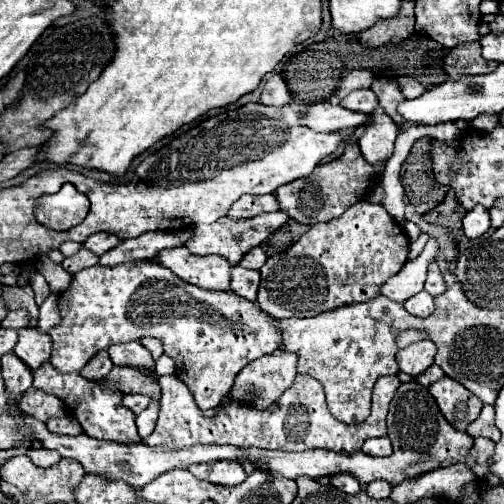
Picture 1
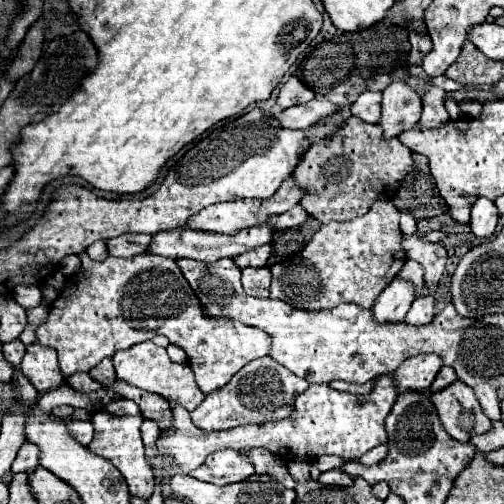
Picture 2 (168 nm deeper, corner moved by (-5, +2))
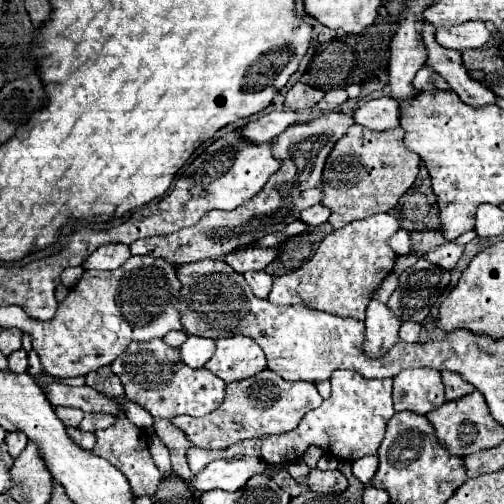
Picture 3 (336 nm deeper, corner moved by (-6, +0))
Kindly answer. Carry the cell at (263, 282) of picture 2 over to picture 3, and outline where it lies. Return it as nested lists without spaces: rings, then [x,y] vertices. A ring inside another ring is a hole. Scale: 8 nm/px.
[[[245,272],[243,276],[245,276],[247,284],[251,286],[251,290],[257,298],[267,298],[269,296],[271,282],[273,282],[271,274],[267,274],[267,272]]]

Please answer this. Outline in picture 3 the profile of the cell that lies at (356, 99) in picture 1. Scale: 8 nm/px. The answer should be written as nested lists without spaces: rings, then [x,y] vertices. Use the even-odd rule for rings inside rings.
[[[383,96],[383,98],[371,98],[371,100],[363,100],[355,114],[353,114],[355,122],[371,128],[371,130],[389,130],[399,126],[399,110],[395,100]]]

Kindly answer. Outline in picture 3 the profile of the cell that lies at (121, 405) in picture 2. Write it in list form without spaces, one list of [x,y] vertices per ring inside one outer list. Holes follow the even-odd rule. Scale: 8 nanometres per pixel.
[[[87,412],[85,418],[83,418],[83,422],[79,424],[79,428],[95,432],[95,430],[103,430],[103,428],[113,426],[117,420],[119,420],[119,416],[115,416],[115,414],[105,414],[105,412]]]

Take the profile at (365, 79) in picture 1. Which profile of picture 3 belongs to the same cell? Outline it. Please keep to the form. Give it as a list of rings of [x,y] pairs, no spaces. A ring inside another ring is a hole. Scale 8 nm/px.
[[[337,88],[337,90],[327,92],[327,94],[317,102],[317,108],[319,108],[319,110],[333,110],[333,108],[343,106],[347,100],[349,100],[349,96],[347,96],[345,88]]]

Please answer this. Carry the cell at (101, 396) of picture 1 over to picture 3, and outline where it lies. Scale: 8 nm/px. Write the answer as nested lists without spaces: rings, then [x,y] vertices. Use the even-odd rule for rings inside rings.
[[[121,418],[111,428],[99,430],[95,434],[97,434],[97,444],[93,448],[93,454],[107,458],[113,466],[117,466],[127,476],[131,490],[133,490],[133,496],[155,496],[155,490],[157,490],[163,476],[157,470],[153,458],[149,454],[147,434],[141,428],[137,428],[135,424],[131,424],[127,418]]]

